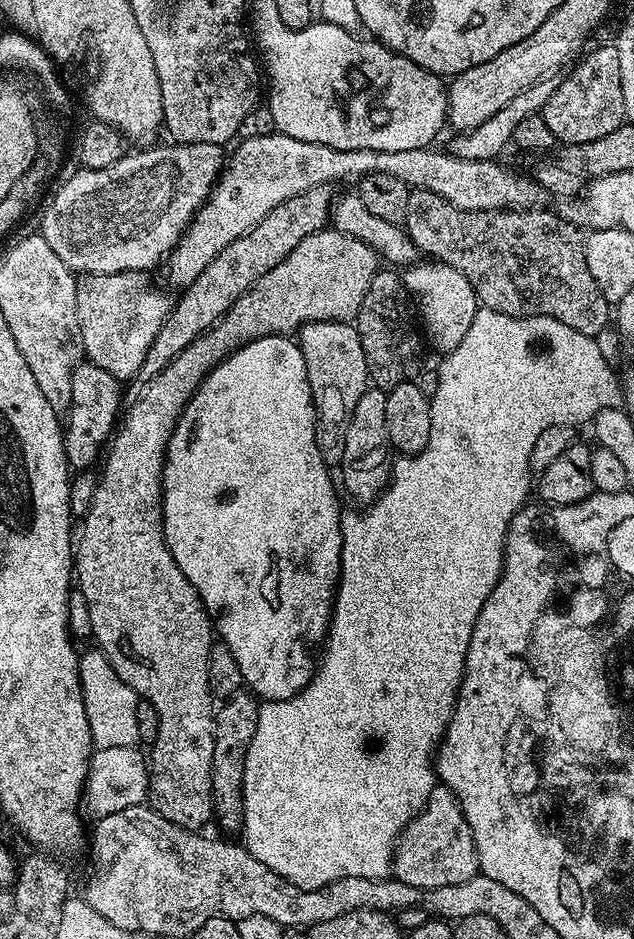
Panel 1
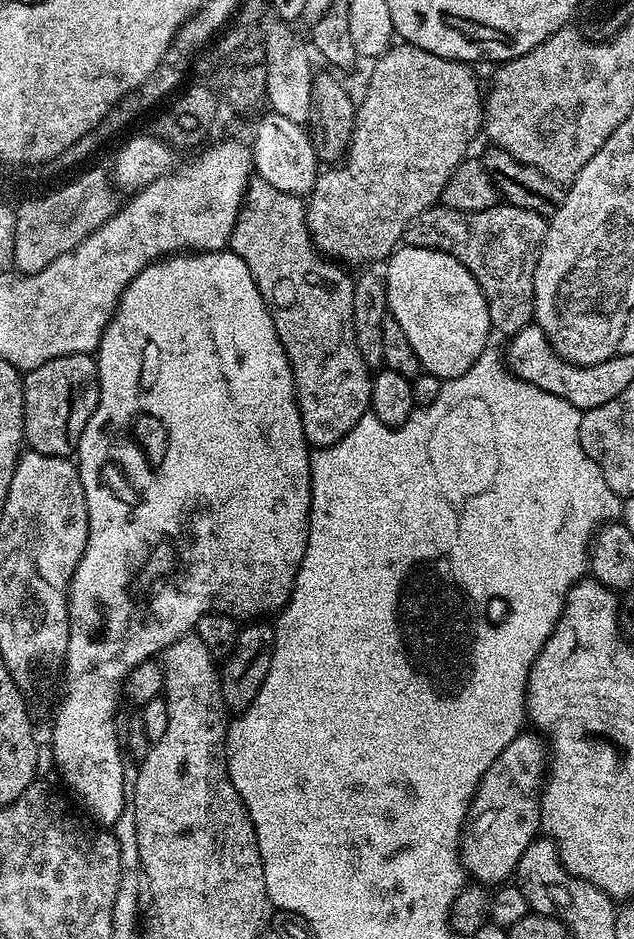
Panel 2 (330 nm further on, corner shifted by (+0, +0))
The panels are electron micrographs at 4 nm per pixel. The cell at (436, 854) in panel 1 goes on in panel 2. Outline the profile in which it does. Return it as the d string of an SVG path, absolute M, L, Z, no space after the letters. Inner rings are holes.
M521 731L520 735L514 738L514 742L510 742L510 746L506 746L506 750L502 750L502 754L494 758L494 762L490 762L490 770L486 770L476 793L472 795L468 819L464 821L464 828L460 831L460 864L473 881L485 886L505 883L515 873L518 858L522 858L522 850L526 850L526 846L530 846L530 842L537 839L541 831L540 793L550 752L545 741L535 731L528 731Z

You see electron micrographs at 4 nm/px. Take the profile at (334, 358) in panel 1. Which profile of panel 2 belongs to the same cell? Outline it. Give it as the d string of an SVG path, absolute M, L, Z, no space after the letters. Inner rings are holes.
M249 179L244 203L240 206L232 233L230 250L250 270L274 322L280 344L292 367L296 387L296 404L300 407L304 439L313 449L337 444L366 415L372 399L372 376L368 363L358 354L354 332L354 280L343 272L339 263L325 258L312 243L308 232L308 210L305 201L294 194L274 190L270 182Z

